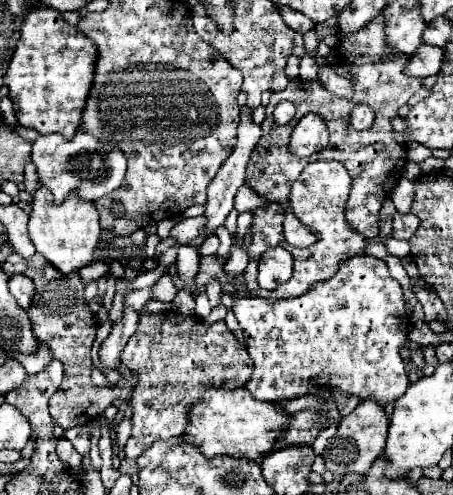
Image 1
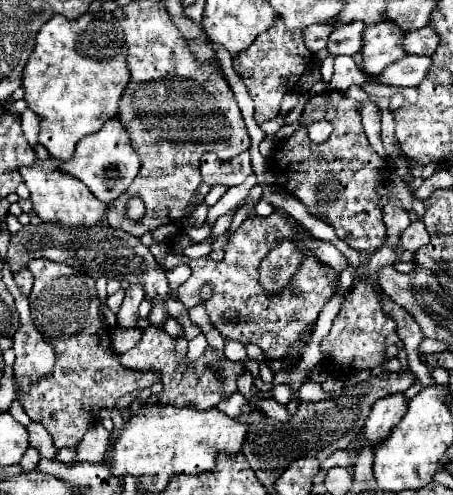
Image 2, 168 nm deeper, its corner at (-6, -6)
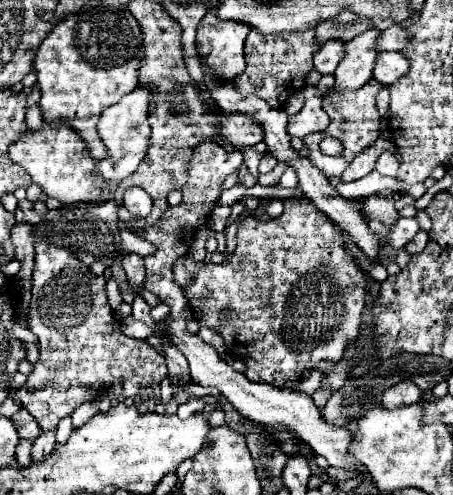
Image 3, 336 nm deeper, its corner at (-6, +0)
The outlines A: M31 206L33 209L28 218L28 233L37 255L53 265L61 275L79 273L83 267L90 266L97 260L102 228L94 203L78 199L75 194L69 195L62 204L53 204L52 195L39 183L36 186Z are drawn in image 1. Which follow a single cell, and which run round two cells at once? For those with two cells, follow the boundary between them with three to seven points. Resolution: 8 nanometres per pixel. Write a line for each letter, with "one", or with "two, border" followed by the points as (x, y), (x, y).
A: one

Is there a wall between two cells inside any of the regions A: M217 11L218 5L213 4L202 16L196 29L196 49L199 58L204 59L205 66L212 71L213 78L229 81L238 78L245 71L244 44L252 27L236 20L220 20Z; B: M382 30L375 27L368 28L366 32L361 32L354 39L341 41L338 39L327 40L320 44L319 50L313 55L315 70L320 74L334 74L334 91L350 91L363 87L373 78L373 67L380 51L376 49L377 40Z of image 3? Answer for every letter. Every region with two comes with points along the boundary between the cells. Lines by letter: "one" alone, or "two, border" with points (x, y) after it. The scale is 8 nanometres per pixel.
A: one
B: two, border (345, 42), (343, 44), (342, 57), (336, 65), (334, 73)

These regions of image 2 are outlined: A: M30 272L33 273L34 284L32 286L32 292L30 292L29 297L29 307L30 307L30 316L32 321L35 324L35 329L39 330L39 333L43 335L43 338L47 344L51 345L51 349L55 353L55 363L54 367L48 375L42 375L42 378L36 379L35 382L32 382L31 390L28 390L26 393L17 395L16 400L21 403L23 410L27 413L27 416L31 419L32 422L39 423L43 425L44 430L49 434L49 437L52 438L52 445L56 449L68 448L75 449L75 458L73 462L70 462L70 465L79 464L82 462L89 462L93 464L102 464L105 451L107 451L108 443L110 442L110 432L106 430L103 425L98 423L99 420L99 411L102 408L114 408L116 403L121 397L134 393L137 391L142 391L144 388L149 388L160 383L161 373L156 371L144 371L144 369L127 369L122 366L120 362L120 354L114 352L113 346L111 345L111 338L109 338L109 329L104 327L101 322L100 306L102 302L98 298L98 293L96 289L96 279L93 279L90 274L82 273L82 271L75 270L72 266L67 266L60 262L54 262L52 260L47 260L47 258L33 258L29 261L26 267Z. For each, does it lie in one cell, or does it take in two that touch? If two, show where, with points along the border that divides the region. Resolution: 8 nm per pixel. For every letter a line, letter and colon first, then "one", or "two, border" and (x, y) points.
A: two, border (97, 423), (95, 422), (82, 435), (74, 448)

